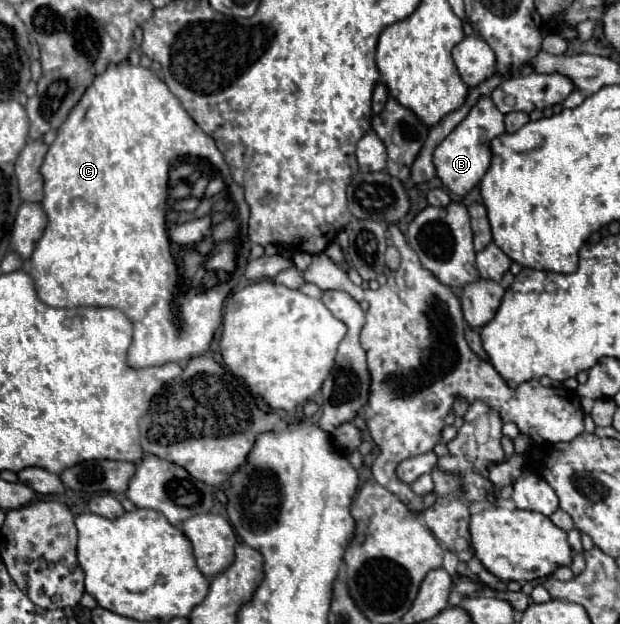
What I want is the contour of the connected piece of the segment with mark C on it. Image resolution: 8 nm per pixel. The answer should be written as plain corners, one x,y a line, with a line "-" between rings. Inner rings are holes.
120,61
120,63
110,63
106,67
104,73
96,75
92,85
84,91
82,99
74,105
74,109
68,113
66,121
58,127
58,135
54,139
54,143
48,147
48,153
44,157
44,163
40,167
42,173
42,181
44,181
44,199
42,199
42,209
48,217
48,225
44,229
44,235
40,237
32,259
30,259
30,275
34,279
36,285
36,293
38,297
52,307
114,307
120,309
122,313
126,313
134,325
134,339
132,345
128,349
128,365
132,365
134,369
140,367
152,367
152,365
164,365
164,363
180,363
184,359
190,357
198,357
202,353
208,351
210,341
218,329
218,325
222,323
222,305
226,295
230,293
230,289
234,287
234,281
228,283
220,283
216,287
212,287
210,291
200,291
200,293
178,293
178,273
176,273
176,261
172,257
170,251
170,241
168,241
168,233
166,233
166,199
168,199
168,171
170,171
170,161
176,159
178,155
194,155
194,157
206,157
210,159
210,163
214,167
220,169
232,197
240,197
234,199
236,205
242,209
244,207
244,195
240,185
236,185
230,177
230,169
222,157
222,153
218,151
214,139
210,135
206,135
196,123
194,119
186,113
186,109
182,107
180,99
176,95
172,95
172,91
168,89
168,85
152,71
146,69
142,65
134,65
132,61

